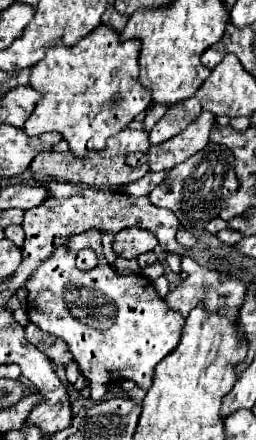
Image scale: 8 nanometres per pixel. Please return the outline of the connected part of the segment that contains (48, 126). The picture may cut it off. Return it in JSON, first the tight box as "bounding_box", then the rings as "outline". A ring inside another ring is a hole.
{"bounding_box":[22,25,152,157],"outline":[[[106,25],[96,27],[74,47],[50,47],[44,59],[30,69],[30,87],[42,97],[22,129],[30,137],[58,131],[76,157],[104,149],[112,135],[152,103],[150,91],[138,81],[138,53],[138,41],[120,43],[118,33]],[[114,71],[116,75],[112,75]]]}

